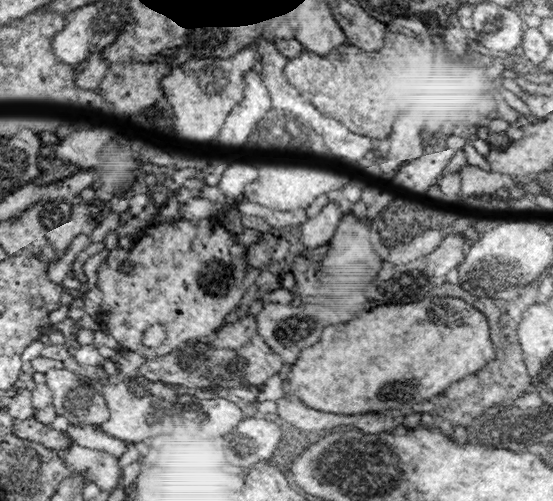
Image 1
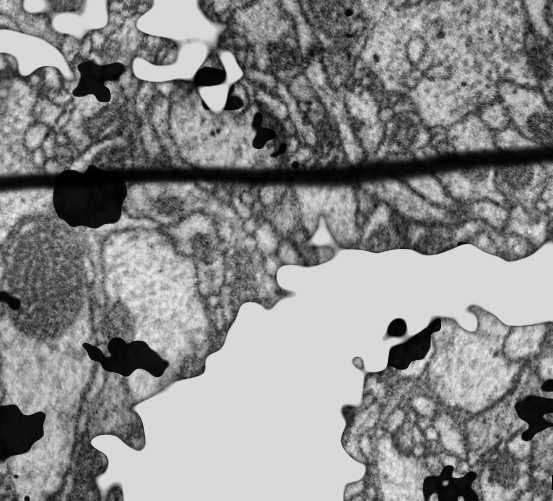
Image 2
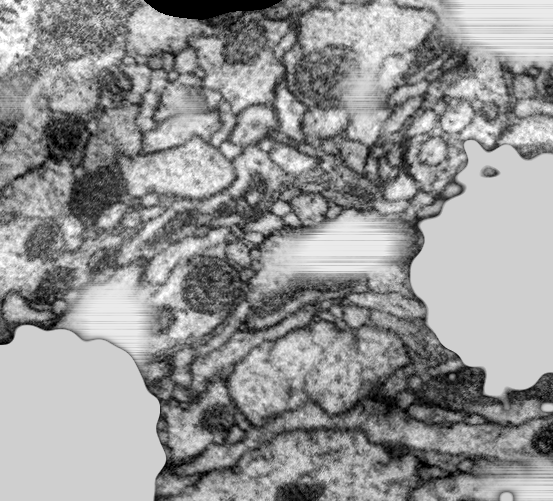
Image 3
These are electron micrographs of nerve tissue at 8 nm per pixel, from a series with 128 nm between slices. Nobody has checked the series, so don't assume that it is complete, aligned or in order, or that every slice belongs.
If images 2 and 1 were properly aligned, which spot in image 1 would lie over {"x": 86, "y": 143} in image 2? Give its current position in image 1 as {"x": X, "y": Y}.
{"x": 159, "y": 423}

